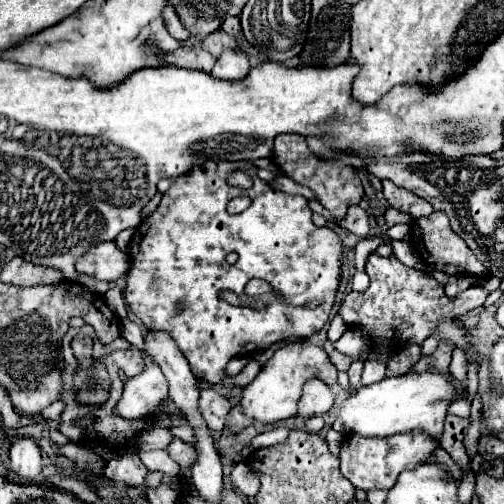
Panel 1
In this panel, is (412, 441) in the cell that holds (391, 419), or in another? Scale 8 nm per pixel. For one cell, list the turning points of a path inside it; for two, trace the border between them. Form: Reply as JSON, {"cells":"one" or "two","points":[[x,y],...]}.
{"cells":"two","points":[[344,434],[356,433],[367,437],[386,437],[420,429],[427,432],[432,438],[440,441]]}

